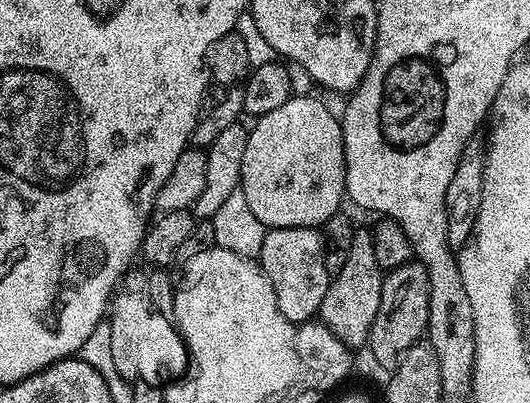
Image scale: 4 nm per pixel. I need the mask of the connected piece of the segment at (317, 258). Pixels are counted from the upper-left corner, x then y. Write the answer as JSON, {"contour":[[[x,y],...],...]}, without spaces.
{"contour":[[[275,227],[267,230],[260,266],[274,290],[280,313],[295,325],[309,323],[317,316],[331,276],[324,269],[321,234],[313,227]]]}

